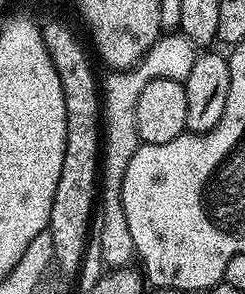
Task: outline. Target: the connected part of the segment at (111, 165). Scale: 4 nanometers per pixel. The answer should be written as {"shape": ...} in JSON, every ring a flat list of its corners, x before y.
{"shape":[[165,33,160,39,151,45,151,49,140,61,127,71,110,70,109,76,103,79,103,190,100,192,99,211,102,219,102,245,103,255,107,259,121,259,117,261,129,261,134,258,131,233,127,230,127,217,123,217,123,205,121,204,121,182,123,173,127,169,127,161,135,157,135,149,141,146,142,141,135,125,135,105,139,105,139,93,147,89,147,85,156,79,170,79,171,81,185,82,187,73,191,73,191,65,195,65,198,48,186,35,180,33]]}

